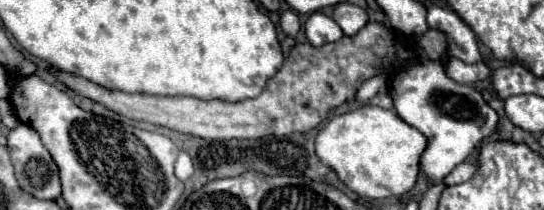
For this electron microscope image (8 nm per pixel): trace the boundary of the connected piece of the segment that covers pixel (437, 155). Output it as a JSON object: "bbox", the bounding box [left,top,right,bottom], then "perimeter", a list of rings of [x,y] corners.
{"bbox":[389,59,497,185],"perimeter":[[[417,59],[401,69],[401,73],[395,73],[389,81],[389,91],[397,115],[427,137],[427,147],[421,153],[419,165],[431,185],[441,183],[443,177],[475,151],[475,145],[497,129],[497,113],[485,103],[481,93],[471,85],[449,79],[439,61]]]}

